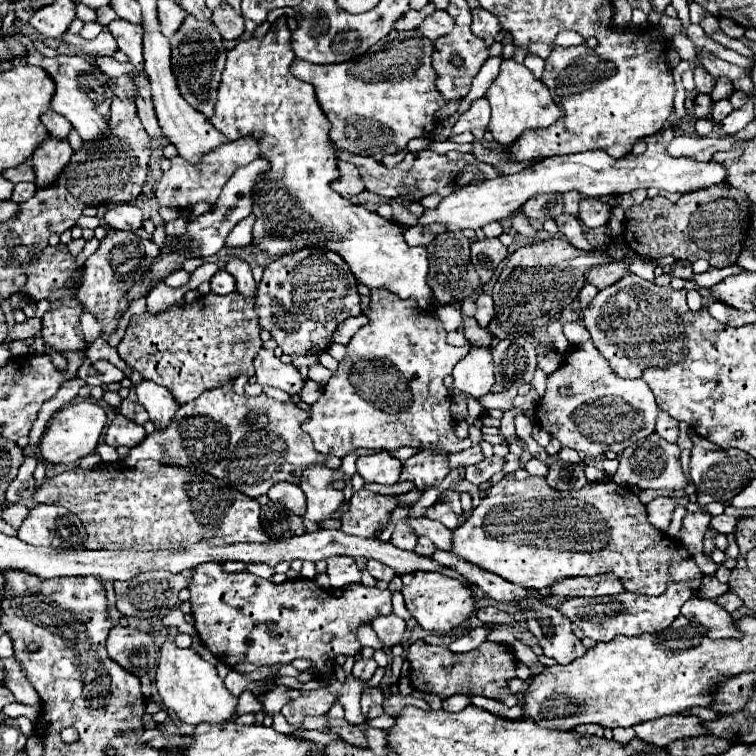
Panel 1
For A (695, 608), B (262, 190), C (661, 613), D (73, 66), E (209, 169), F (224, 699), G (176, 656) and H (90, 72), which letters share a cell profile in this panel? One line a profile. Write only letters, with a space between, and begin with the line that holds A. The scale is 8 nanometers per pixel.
A
B
C
D H
E
F G

